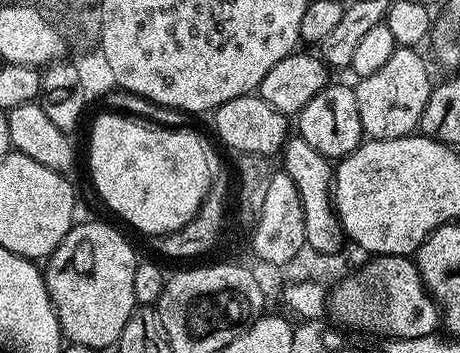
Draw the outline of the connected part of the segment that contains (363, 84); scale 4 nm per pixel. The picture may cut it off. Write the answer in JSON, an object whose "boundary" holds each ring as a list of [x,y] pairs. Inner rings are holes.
{"boundary":[[[397,47],[390,61],[386,61],[386,65],[378,69],[378,73],[359,80],[355,84],[358,117],[362,117],[362,129],[368,139],[401,139],[404,135],[413,134],[419,128],[422,109],[426,109],[426,101],[432,94],[434,86],[433,80],[428,80],[428,67],[424,64],[420,53],[419,50],[411,47]]]}

